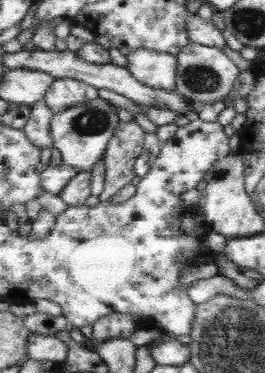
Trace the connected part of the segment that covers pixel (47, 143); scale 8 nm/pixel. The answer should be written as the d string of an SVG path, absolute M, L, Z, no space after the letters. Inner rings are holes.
M44 100L31 106L31 117L22 130L26 131L31 143L38 144L42 148L54 147L54 136L51 133L51 122L54 119L54 111L51 111L51 108Z

